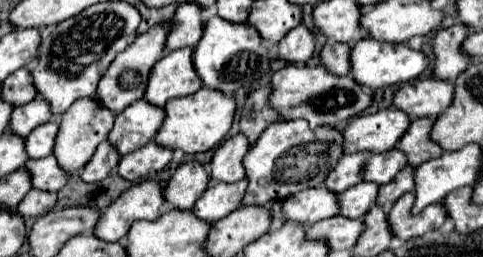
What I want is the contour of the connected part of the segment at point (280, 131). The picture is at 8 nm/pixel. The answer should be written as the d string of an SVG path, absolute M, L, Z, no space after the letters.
M304 119L294 121L274 121L270 123L260 139L250 147L244 169L250 181L244 205L268 205L270 201L286 199L306 187L318 187L324 183L328 173L336 167L342 149L342 133L334 127L316 127L310 129Z

